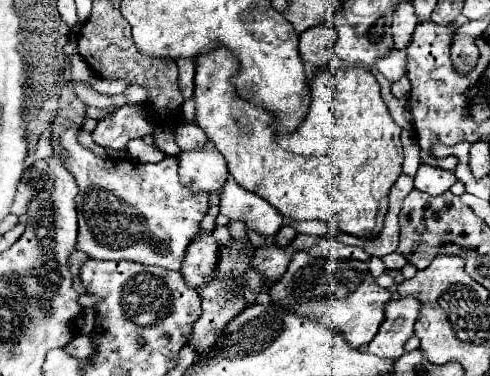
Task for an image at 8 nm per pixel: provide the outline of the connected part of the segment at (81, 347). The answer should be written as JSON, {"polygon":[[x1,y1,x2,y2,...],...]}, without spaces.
{"polygon":[[76,336,76,340,72,340,72,344,66,344,64,350,70,354,70,356,76,356,76,358,82,358,82,360,88,360,94,352,96,352,96,344,90,336]]}

